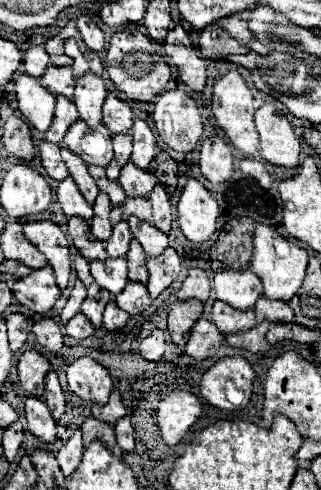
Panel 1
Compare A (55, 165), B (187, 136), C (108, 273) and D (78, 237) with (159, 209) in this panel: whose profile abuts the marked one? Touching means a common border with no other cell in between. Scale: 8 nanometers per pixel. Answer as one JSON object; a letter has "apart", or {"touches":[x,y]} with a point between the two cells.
{"A":"apart","B":"apart","C":"apart","D":"apart"}

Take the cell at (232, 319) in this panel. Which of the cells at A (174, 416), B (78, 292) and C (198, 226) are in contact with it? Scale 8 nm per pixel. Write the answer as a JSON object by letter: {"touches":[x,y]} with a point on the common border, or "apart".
{"A":"apart","B":"apart","C":"apart"}

